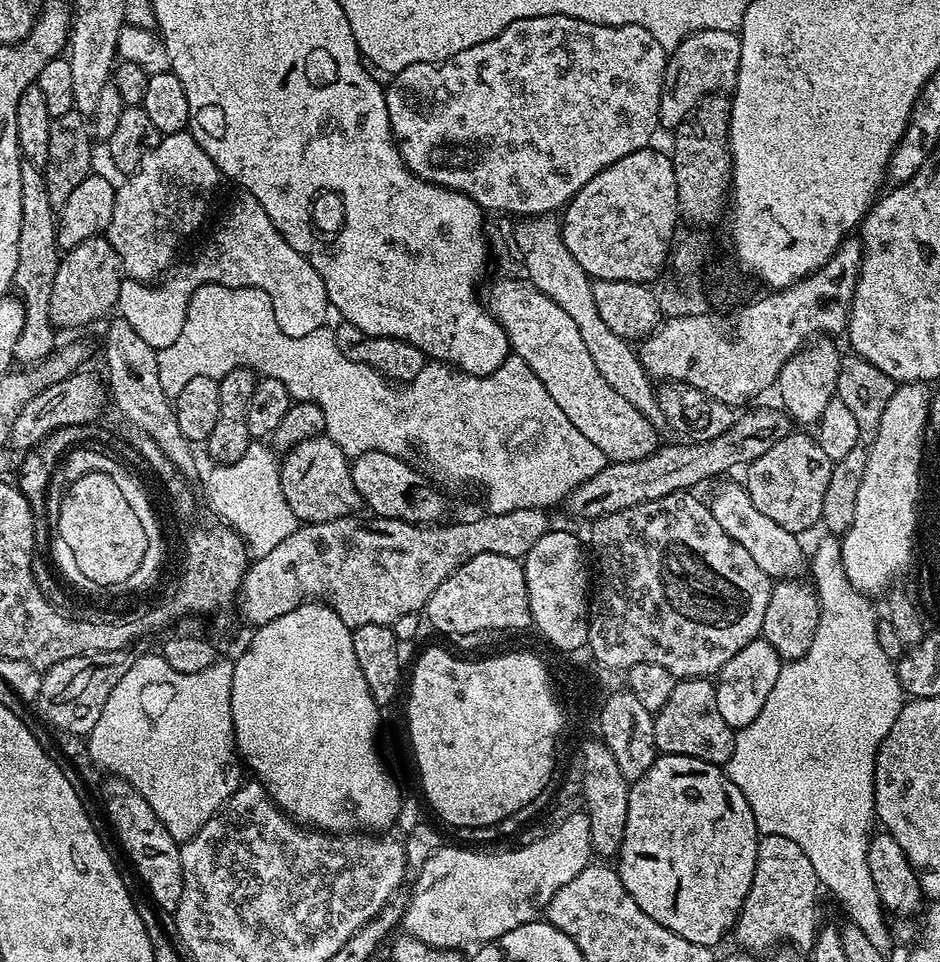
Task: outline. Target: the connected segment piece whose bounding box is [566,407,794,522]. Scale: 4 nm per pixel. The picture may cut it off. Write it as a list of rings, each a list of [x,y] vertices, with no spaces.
[[[756,408],[753,412],[748,412],[745,416],[737,415],[732,421],[732,425],[724,431],[718,438],[713,440],[705,440],[703,442],[692,442],[688,444],[668,444],[657,447],[646,458],[635,460],[634,462],[611,462],[605,463],[602,470],[598,470],[598,474],[594,474],[594,478],[590,478],[586,482],[579,484],[575,490],[568,495],[566,507],[576,516],[581,516],[585,522],[597,520],[599,516],[606,514],[614,514],[626,510],[630,506],[638,506],[642,502],[654,502],[654,498],[662,498],[671,492],[683,492],[685,490],[695,489],[695,484],[703,482],[707,476],[716,476],[719,472],[728,472],[731,468],[747,466],[752,464],[758,458],[762,458],[762,454],[766,454],[766,450],[770,450],[770,446],[774,446],[774,442],[778,442],[789,432],[793,431],[794,424],[787,412],[776,408]]]

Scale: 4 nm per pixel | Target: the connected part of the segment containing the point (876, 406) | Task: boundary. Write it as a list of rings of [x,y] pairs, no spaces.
[[[850,352],[841,357],[836,396],[850,408],[853,417],[857,420],[858,441],[850,453],[832,467],[830,482],[823,499],[823,514],[821,516],[821,525],[826,526],[827,530],[830,531],[827,533],[831,535],[842,536],[854,522],[855,503],[857,502],[862,475],[866,470],[869,448],[873,444],[874,438],[877,437],[882,413],[893,396],[895,387],[896,382],[894,380],[855,353]]]

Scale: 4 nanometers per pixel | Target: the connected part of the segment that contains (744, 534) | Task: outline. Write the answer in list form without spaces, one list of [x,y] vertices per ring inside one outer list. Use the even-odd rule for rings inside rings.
[[[743,483],[724,484],[710,499],[710,507],[714,518],[718,521],[718,526],[754,558],[755,564],[762,569],[769,578],[792,578],[797,575],[796,571],[800,568],[800,563],[805,563],[806,552],[800,549],[801,537],[790,530],[782,530],[778,522],[766,518],[754,502],[750,502],[750,494]]]

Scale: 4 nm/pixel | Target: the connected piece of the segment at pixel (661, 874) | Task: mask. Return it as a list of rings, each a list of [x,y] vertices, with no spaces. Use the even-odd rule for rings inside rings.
[[[660,754],[657,755],[654,766],[650,766],[650,770],[646,770],[646,774],[642,774],[642,778],[631,781],[628,790],[628,805],[626,806],[626,834],[622,838],[618,857],[620,881],[622,886],[626,886],[630,898],[634,898],[634,902],[638,902],[638,906],[642,906],[642,910],[646,910],[646,914],[650,914],[650,918],[654,918],[654,922],[658,922],[662,926],[666,926],[666,930],[686,938],[686,942],[716,946],[716,943],[727,932],[729,935],[735,929],[736,919],[740,917],[740,908],[752,885],[757,854],[758,833],[754,814],[750,810],[742,790],[738,790],[738,786],[734,786],[734,782],[730,782],[730,778],[717,765],[700,762],[698,758]]]

